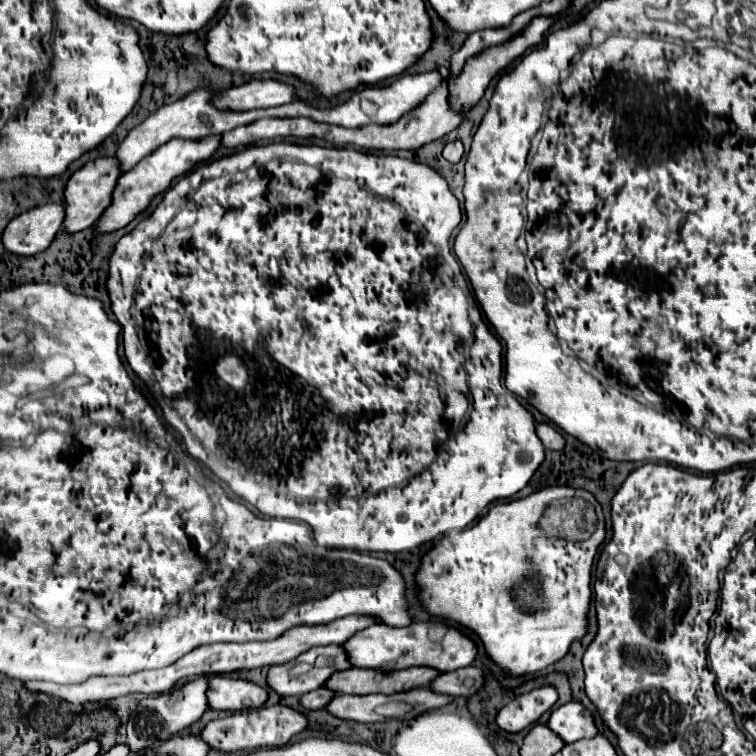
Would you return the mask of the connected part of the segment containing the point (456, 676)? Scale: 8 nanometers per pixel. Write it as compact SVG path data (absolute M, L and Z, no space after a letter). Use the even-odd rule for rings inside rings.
M464 667L456 669L450 673L438 675L428 689L434 693L442 695L452 695L452 697L470 697L482 687L482 671L476 667Z

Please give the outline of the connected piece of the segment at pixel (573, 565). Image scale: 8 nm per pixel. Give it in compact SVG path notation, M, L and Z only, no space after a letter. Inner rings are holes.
M552 485L544 487L524 499L514 499L510 503L496 503L490 507L490 511L470 529L464 529L460 533L446 535L436 541L436 545L424 553L416 573L414 583L418 587L418 597L424 605L424 609L434 617L450 619L470 631L474 631L482 645L486 655L492 659L494 665L502 669L506 677L528 677L534 675L548 665L554 665L560 661L574 641L580 641L588 633L588 609L590 609L590 571L594 557L604 543L606 535L605 520L601 505L594 495L584 489L566 487L566 485ZM564 497L584 497L594 505L598 518L596 533L586 541L556 541L552 537L546 537L542 529L538 527L538 521L542 517L542 511L558 499ZM528 575L540 575L544 585L544 601L546 609L542 613L524 613L520 609L520 603L512 599L510 589L522 581Z

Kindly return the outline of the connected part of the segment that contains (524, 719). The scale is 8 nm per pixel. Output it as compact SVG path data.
M540 687L526 695L512 699L496 715L496 725L508 733L520 733L528 725L536 723L558 699L554 687Z

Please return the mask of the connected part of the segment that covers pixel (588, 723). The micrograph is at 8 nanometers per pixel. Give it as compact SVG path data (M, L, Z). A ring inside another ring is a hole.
M570 701L552 711L546 725L564 741L564 745L580 739L592 739L596 735L596 725L590 711L584 709L578 701Z

